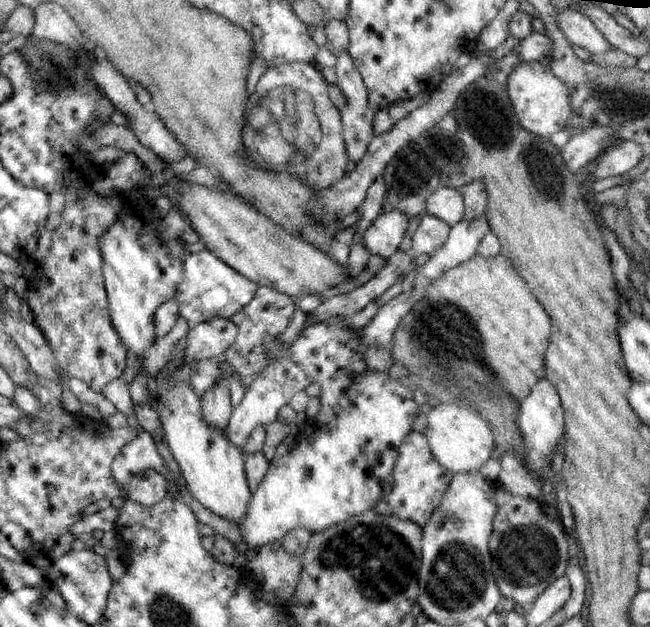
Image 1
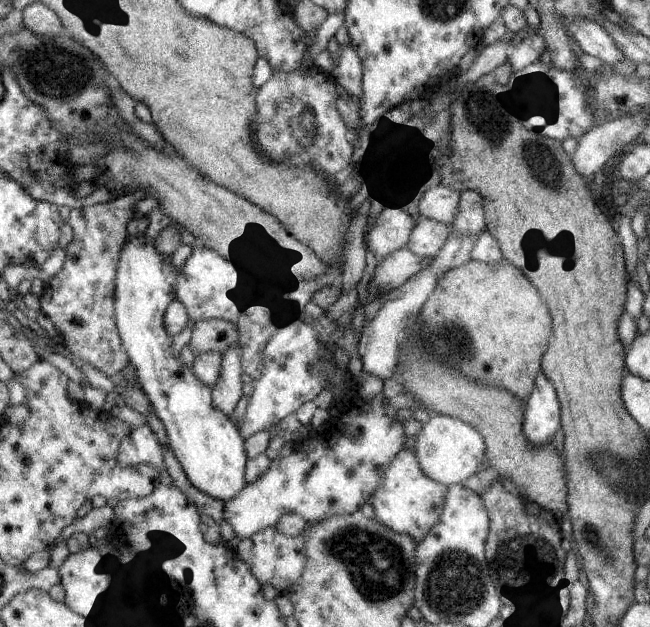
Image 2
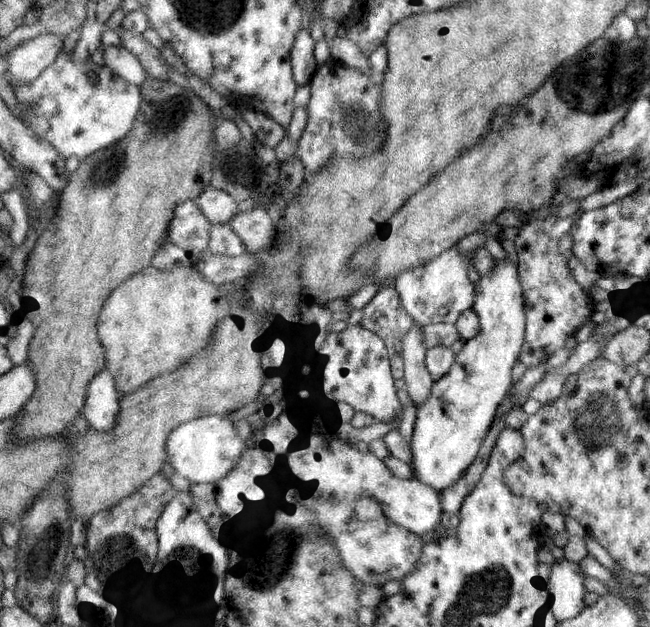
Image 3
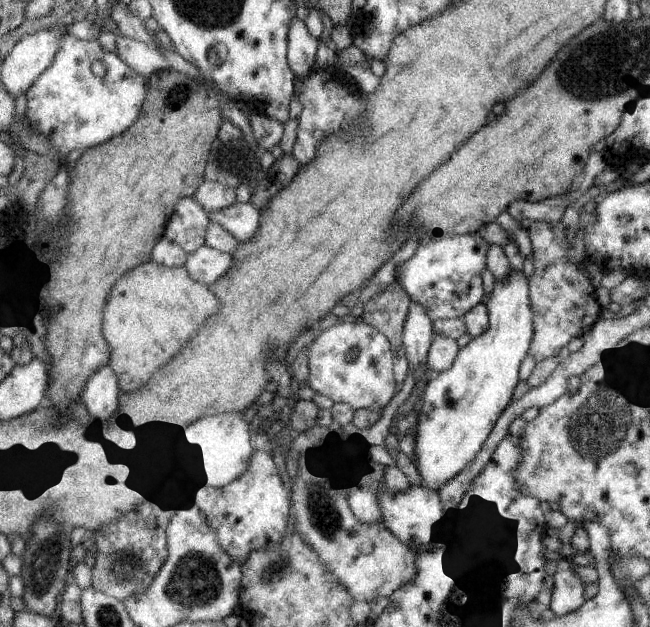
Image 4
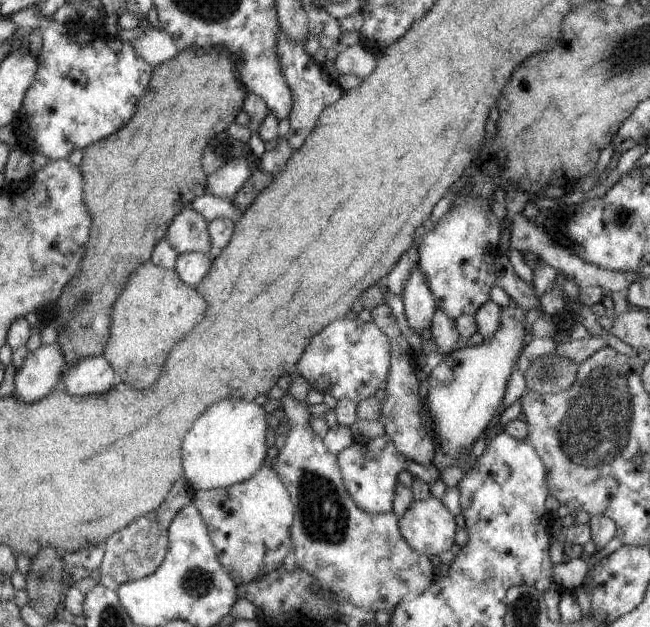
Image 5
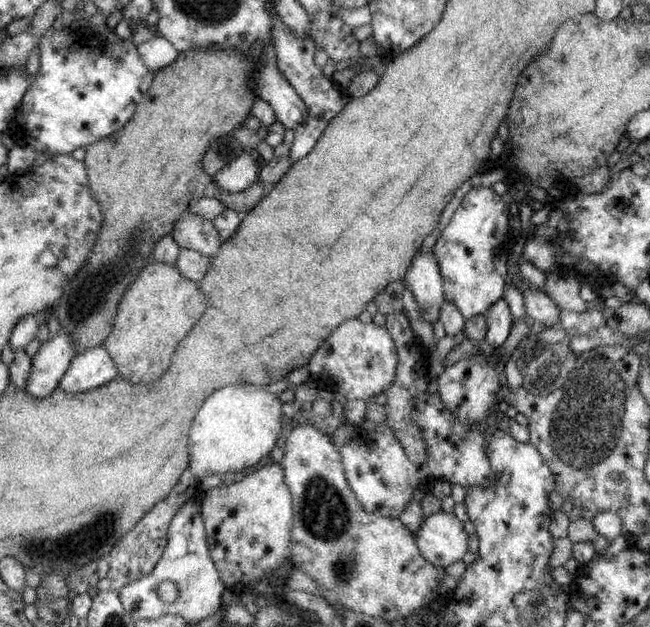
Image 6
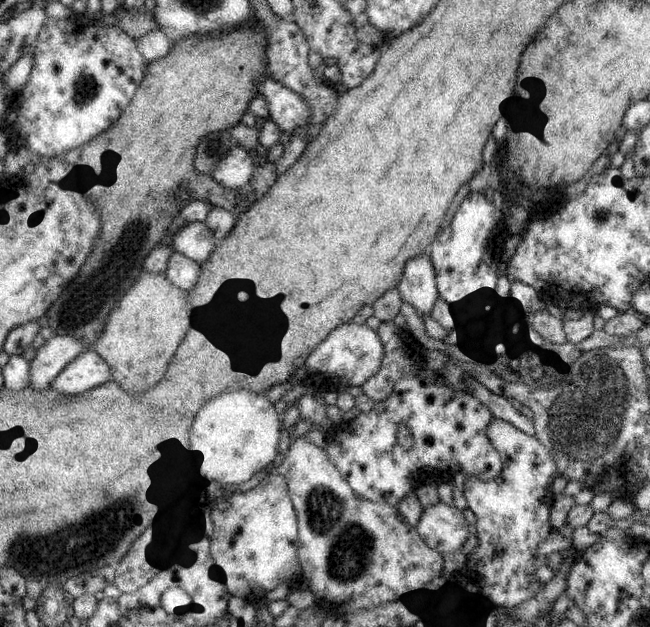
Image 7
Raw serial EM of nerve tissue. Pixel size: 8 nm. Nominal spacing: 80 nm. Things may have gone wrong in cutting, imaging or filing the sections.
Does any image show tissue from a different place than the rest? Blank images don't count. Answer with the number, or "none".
none

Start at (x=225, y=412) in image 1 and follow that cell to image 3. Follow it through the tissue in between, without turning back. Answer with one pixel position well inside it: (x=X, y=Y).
(x=417, y=380)

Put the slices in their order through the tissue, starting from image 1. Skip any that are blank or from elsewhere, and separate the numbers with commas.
1, 2, 3, 4, 5, 6, 7

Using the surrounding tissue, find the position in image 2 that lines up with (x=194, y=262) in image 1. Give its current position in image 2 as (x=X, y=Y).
(x=199, y=261)

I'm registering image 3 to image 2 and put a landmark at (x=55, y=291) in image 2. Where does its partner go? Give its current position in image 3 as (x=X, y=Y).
(x=580, y=294)

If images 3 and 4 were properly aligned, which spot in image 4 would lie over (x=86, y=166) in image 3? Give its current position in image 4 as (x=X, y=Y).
(x=90, y=154)

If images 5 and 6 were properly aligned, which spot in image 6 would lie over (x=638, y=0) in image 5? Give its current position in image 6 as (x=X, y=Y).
(x=631, y=18)

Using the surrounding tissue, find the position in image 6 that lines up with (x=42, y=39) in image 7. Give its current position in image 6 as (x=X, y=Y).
(x=46, y=50)

